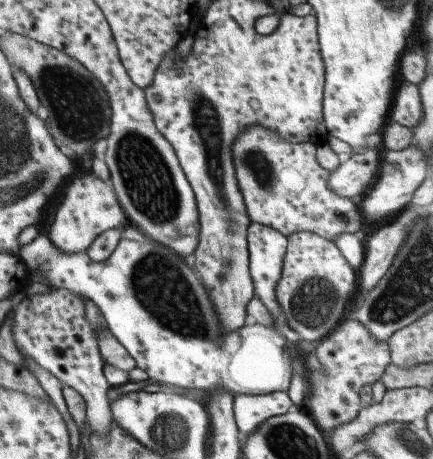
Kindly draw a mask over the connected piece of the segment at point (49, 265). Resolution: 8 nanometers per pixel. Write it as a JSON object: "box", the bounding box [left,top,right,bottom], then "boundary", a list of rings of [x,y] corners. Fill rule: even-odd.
{"box":[20,232,303,437],"boundary":[[[42,232],[35,242],[23,246],[20,253],[21,259],[25,261],[29,269],[35,272],[39,270],[48,279],[48,283],[53,287],[53,289],[66,288],[72,290],[74,293],[80,294],[97,304],[107,325],[109,325],[109,329],[111,329],[112,333],[117,337],[117,340],[124,345],[124,347],[129,351],[129,354],[136,360],[138,368],[145,371],[145,373],[149,375],[149,378],[153,379],[153,381],[157,381],[159,385],[167,387],[173,385],[185,389],[189,389],[189,387],[198,389],[222,388],[223,390],[228,390],[233,393],[233,395],[235,395],[234,411],[238,421],[238,427],[240,428],[243,437],[247,437],[252,432],[255,432],[265,421],[276,416],[287,414],[294,409],[293,401],[291,401],[289,393],[286,392],[289,391],[289,387],[291,387],[291,377],[293,377],[293,356],[297,355],[295,366],[301,365],[301,361],[303,361],[303,359],[299,359],[299,357],[301,357],[301,352],[296,350],[296,345],[289,343],[289,341],[287,341],[287,339],[285,339],[285,337],[275,329],[274,322],[273,329],[264,327],[263,325],[254,324],[245,325],[239,330],[226,330],[220,321],[215,305],[210,297],[210,291],[206,288],[204,281],[195,270],[192,261],[179,256],[169,247],[153,240],[149,243],[149,241],[128,241],[123,238],[117,247],[117,250],[114,252],[114,255],[111,255],[110,259],[103,262],[97,262],[91,259],[87,252],[83,254],[67,254],[57,250],[48,239],[48,235]]]}

